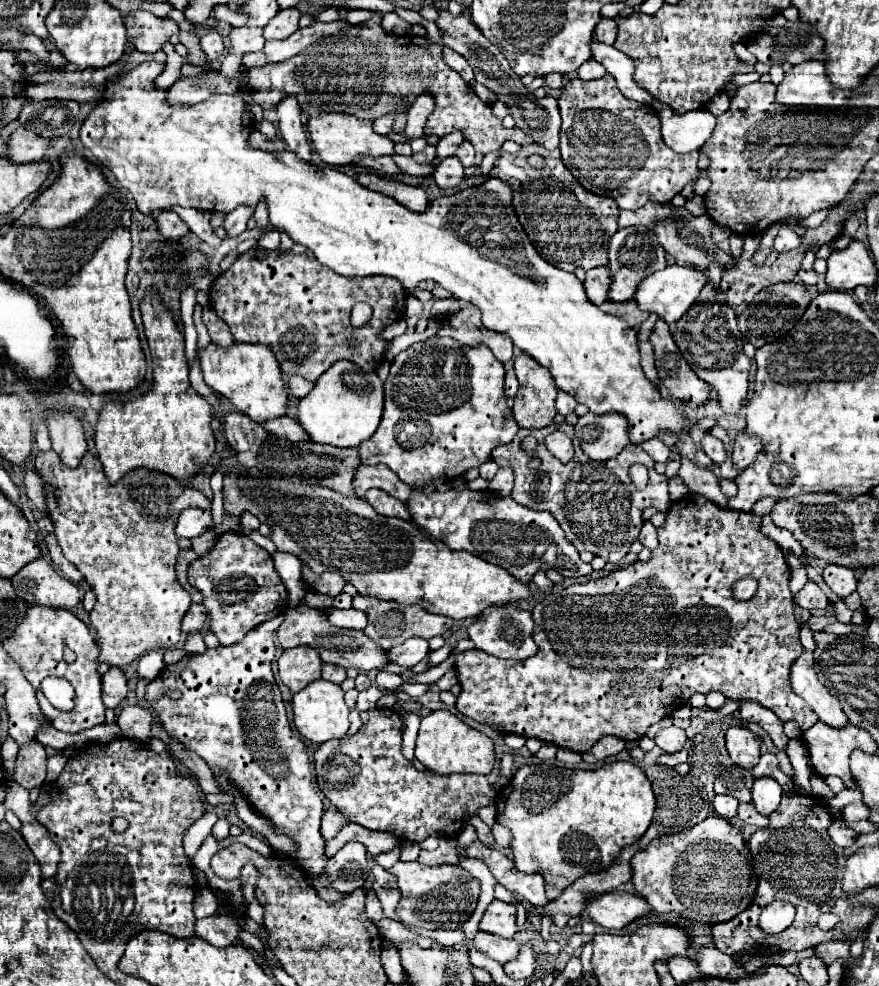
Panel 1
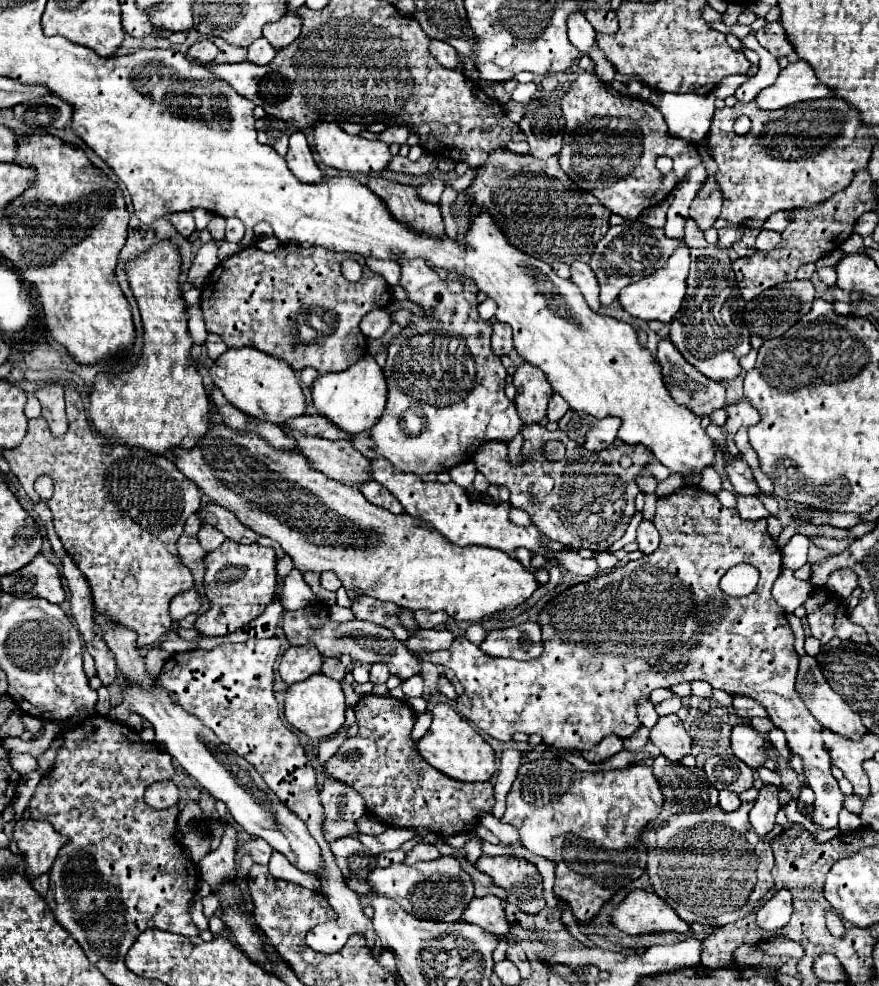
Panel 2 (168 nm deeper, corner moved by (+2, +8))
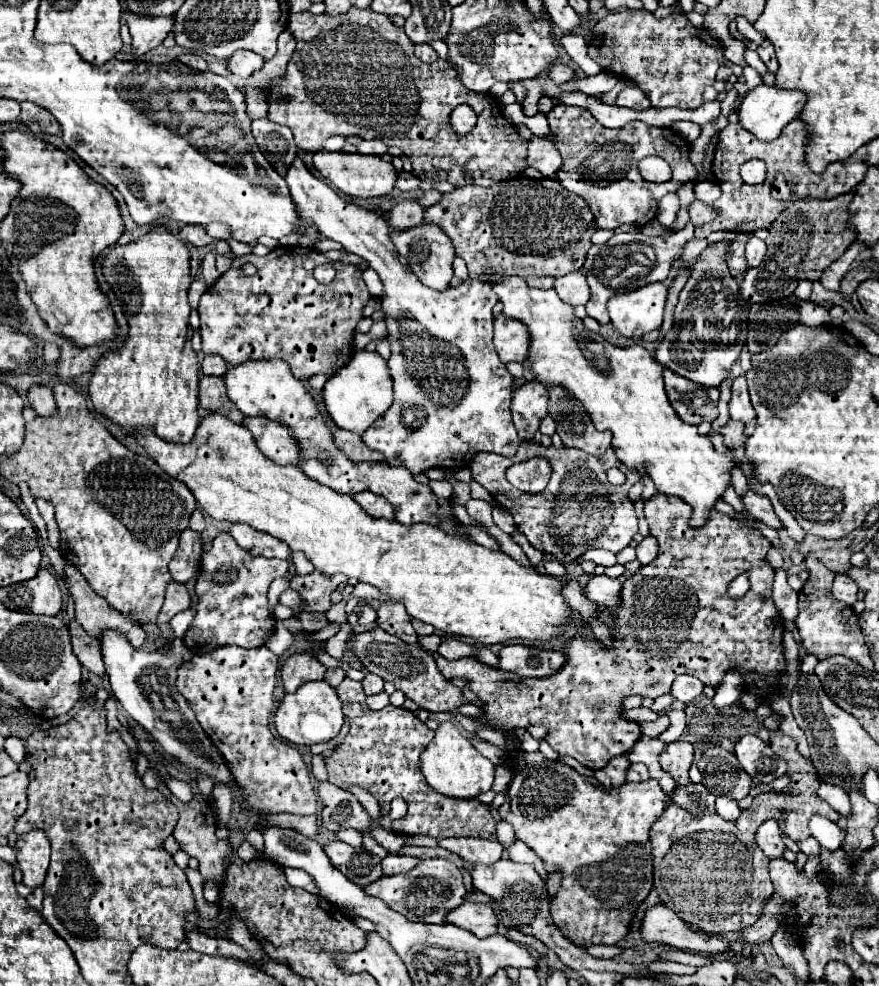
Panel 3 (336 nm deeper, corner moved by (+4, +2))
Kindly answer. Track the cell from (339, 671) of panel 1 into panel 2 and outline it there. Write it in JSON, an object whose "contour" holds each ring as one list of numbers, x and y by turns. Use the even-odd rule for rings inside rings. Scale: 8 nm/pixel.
{"contour":[[324,659,322,673,332,677,332,679,336,679,336,681,342,681,344,675,346,675,346,667,338,659]]}

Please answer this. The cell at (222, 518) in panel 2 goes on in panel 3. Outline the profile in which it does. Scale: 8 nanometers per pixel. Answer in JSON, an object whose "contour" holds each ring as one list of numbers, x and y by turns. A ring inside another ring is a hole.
{"contour":[[230,525,230,533,234,541,246,549,252,555,262,555,262,557,278,557,278,559,288,559,290,549,284,541,278,541,266,533,258,533,250,529,248,525]]}

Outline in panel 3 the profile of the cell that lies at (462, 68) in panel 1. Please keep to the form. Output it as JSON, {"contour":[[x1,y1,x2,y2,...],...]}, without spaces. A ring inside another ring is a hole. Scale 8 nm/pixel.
{"contour":[[420,43,420,45,416,45,414,55,416,55,420,61,424,61,424,63,432,63,432,61,438,59,438,53,436,53,436,51,432,49,432,45,428,45,428,43]]}

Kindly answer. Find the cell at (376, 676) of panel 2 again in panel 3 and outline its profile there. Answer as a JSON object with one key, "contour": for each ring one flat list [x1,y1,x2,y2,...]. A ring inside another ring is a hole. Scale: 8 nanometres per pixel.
{"contour":[[366,673,362,685,364,685,364,693,366,695,376,695,376,693,384,691,384,679,374,675,374,673]]}

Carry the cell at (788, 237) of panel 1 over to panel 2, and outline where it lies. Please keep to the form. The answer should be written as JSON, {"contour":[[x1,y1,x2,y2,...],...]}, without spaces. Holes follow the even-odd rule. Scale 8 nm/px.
{"contour":[[760,231,760,235,756,237,758,251,776,249,776,243,780,243,780,233,774,233,774,231]]}

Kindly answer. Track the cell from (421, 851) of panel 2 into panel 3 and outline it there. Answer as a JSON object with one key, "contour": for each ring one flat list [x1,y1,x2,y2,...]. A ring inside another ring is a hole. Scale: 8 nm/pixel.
{"contour":[[388,855,382,861,384,875,398,875,398,873,408,873,420,863,418,857,408,857,408,855]]}

